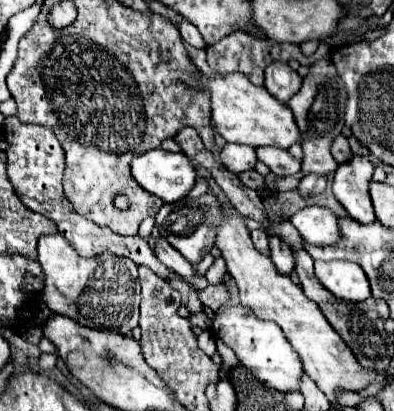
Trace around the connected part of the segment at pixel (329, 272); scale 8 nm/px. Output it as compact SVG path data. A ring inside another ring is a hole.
M316 261L318 281L344 301L364 301L370 297L368 277L358 263L350 261Z

